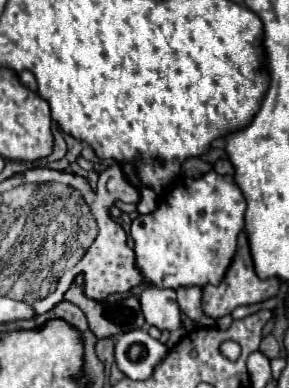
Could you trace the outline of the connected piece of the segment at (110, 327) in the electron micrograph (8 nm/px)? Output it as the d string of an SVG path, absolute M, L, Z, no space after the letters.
M76 275L74 283L64 295L66 301L78 305L90 321L90 329L96 333L98 339L128 331L128 329L138 329L144 327L144 317L138 305L136 297L126 297L116 303L100 303L84 293L84 275Z

